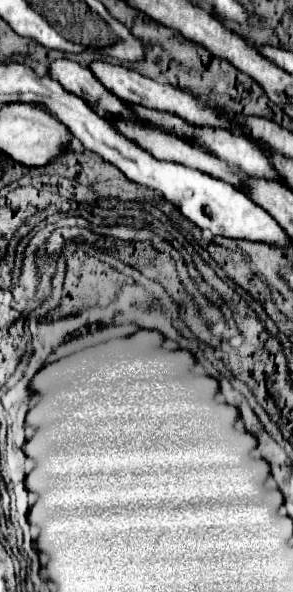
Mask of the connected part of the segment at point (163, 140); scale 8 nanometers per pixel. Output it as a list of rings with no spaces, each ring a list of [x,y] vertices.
[[[113,120],[115,128],[121,128],[121,132],[127,132],[131,140],[139,140],[147,152],[155,152],[155,156],[163,156],[163,160],[179,160],[181,164],[187,164],[189,168],[199,168],[201,172],[207,172],[219,180],[227,180],[229,184],[239,184],[235,176],[231,178],[231,172],[223,168],[223,160],[207,156],[203,150],[197,150],[195,146],[189,146],[187,142],[159,132],[155,128],[139,128],[137,124],[123,124],[121,120]]]

